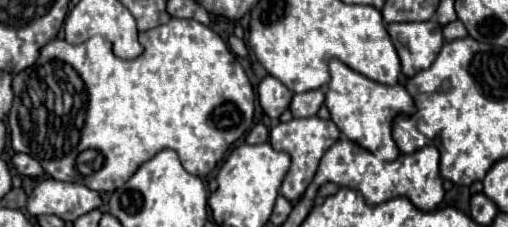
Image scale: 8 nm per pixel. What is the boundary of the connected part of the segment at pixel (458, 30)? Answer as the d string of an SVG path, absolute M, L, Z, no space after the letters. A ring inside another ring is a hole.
M452 20L452 22L444 24L442 34L444 34L444 40L446 40L446 42L452 42L452 40L456 40L456 38L466 38L466 36L468 36L468 34L466 34L466 28L464 28L464 24L462 24L460 20Z

